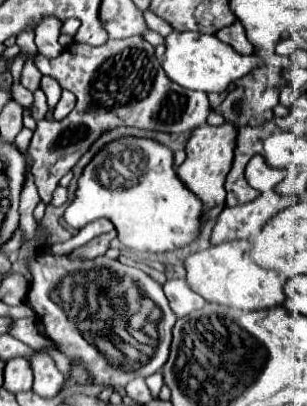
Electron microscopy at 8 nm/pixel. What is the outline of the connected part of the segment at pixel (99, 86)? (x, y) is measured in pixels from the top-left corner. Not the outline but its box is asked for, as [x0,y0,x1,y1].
[29,37,209,203]

